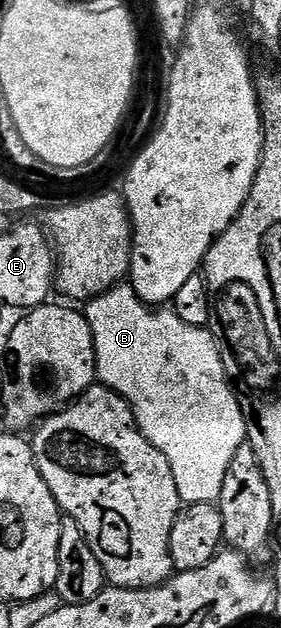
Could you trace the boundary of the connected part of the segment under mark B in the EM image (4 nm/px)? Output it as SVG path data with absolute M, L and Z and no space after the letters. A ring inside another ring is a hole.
M121 282L106 290L101 296L95 296L93 300L87 301L83 305L84 317L88 320L88 325L94 338L94 350L96 351L96 379L103 387L114 390L121 398L132 407L132 413L136 419L136 424L140 427L140 433L145 436L151 444L159 450L170 462L170 470L174 470L174 482L178 486L178 494L185 505L189 504L216 504L222 494L222 482L226 482L226 470L230 470L230 458L246 442L248 434L248 422L242 409L240 409L240 397L236 394L236 389L230 383L220 347L216 345L216 338L208 328L198 326L186 326L182 318L168 306L153 306L142 302L138 294L132 289L131 283Z

